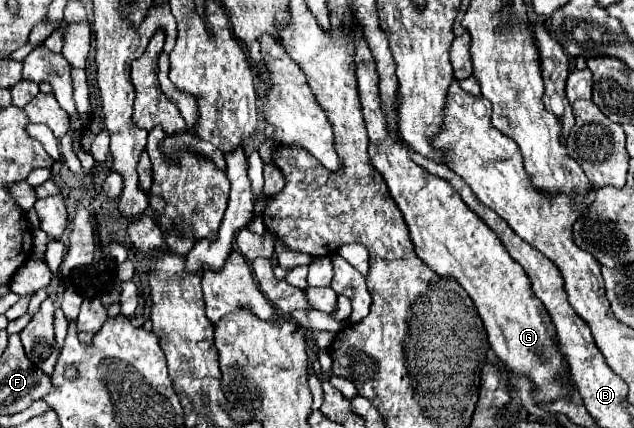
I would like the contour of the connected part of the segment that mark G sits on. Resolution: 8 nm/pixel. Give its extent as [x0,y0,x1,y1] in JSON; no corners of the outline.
[353,23,567,403]

